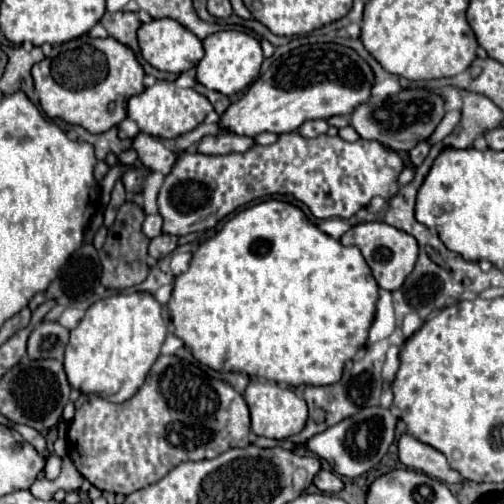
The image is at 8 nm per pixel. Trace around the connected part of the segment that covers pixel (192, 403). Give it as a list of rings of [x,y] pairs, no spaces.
[[[161,355],[151,367],[143,387],[129,401],[111,403],[103,397],[91,397],[77,407],[77,413],[67,429],[67,453],[79,473],[97,489],[129,495],[157,483],[183,461],[213,459],[231,447],[251,445],[249,433],[249,409],[241,393],[237,393],[227,381],[211,377],[197,363]]]

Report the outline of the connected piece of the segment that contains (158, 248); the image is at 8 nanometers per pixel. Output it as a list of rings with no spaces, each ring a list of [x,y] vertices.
[[[159,235],[155,239],[151,239],[149,243],[149,255],[153,259],[163,259],[167,255],[171,255],[177,249],[177,237],[175,235]]]

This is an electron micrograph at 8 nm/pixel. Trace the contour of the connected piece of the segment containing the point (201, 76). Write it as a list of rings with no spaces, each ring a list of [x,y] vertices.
[[[219,31],[215,35],[209,35],[203,41],[203,47],[205,57],[197,65],[197,81],[207,89],[219,91],[223,95],[233,95],[241,93],[257,79],[263,63],[263,51],[261,43],[255,37],[241,31]]]

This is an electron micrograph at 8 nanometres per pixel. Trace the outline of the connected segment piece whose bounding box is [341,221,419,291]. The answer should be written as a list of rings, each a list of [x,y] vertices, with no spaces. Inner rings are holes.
[[[381,221],[359,223],[359,225],[351,227],[341,237],[341,243],[359,247],[359,251],[363,253],[363,257],[365,257],[367,265],[371,267],[371,271],[379,271],[379,277],[375,277],[375,281],[379,283],[381,289],[387,289],[387,291],[395,291],[403,285],[405,277],[413,271],[415,261],[417,261],[417,253],[419,253],[415,237],[411,237],[409,233],[405,233],[405,231],[401,231],[393,225],[381,223]]]

